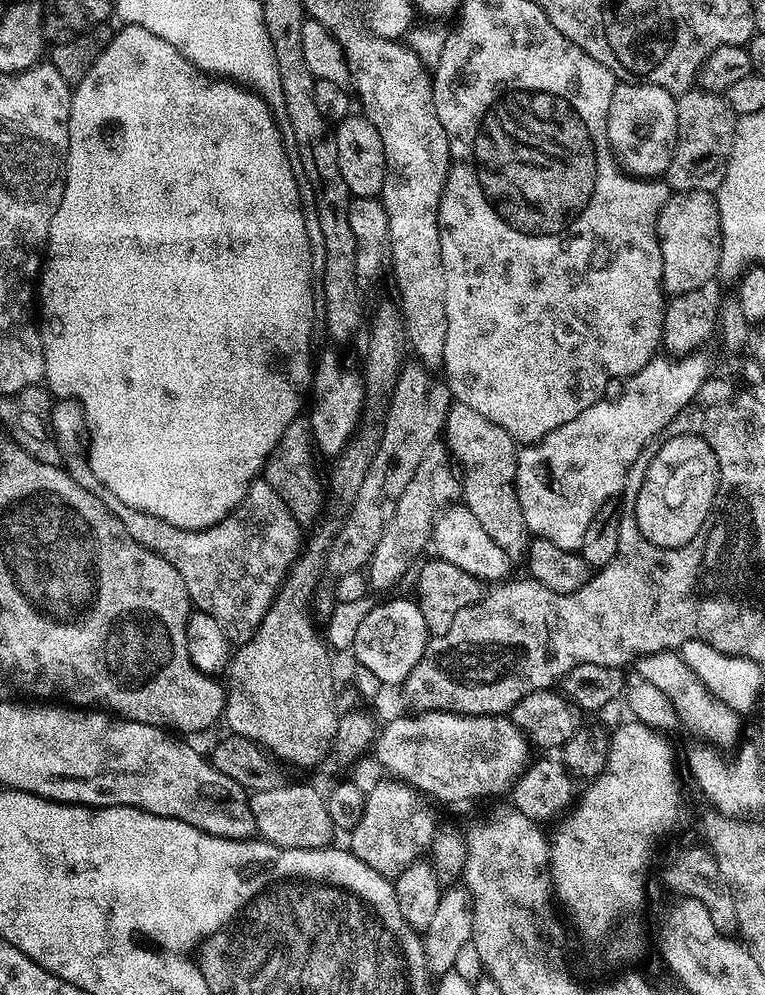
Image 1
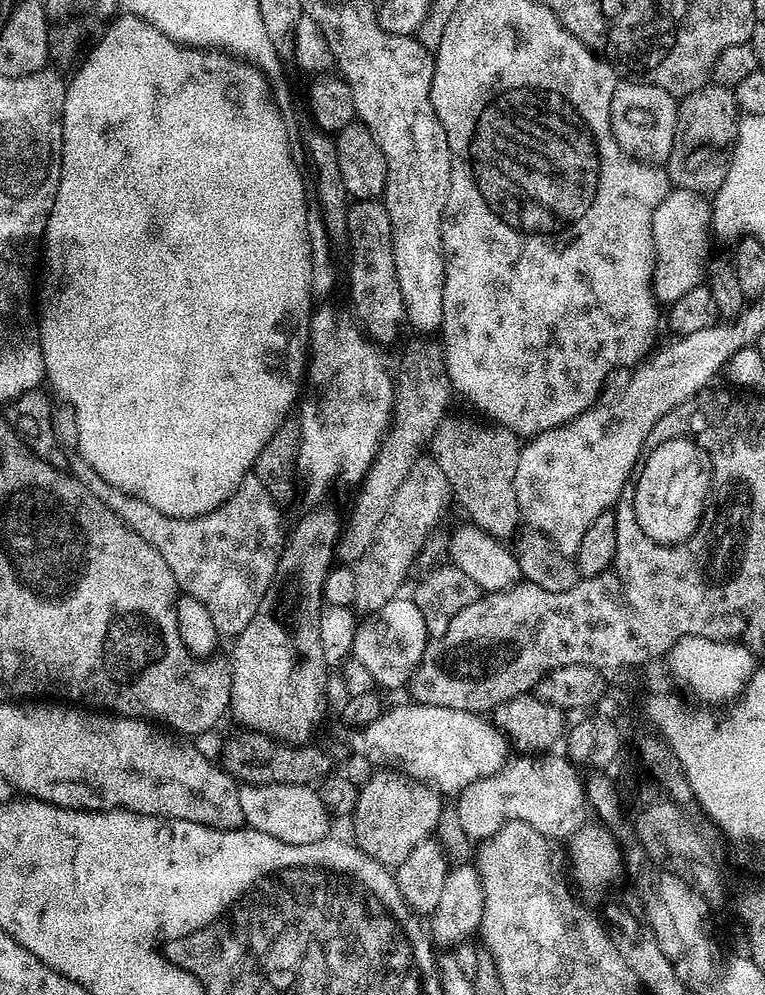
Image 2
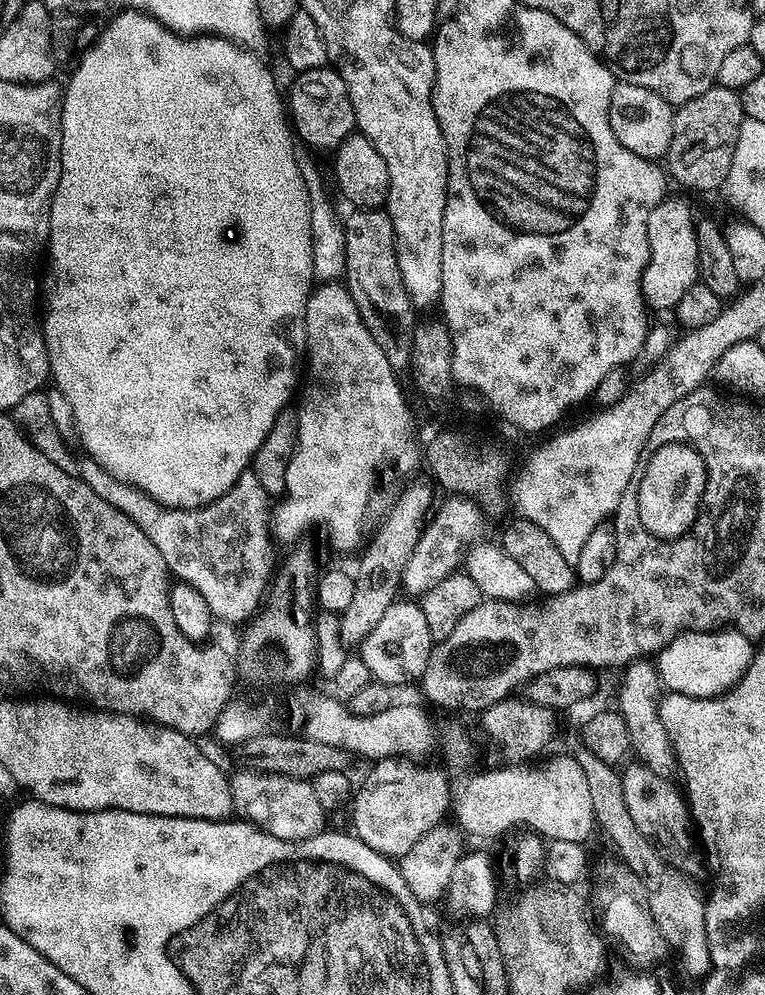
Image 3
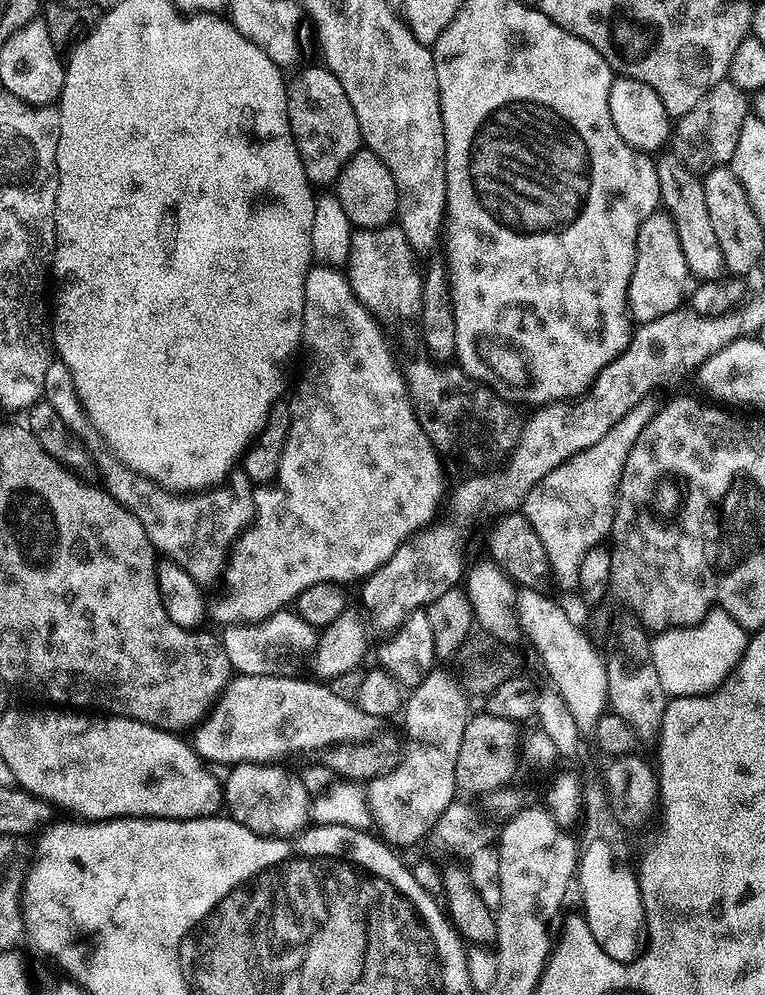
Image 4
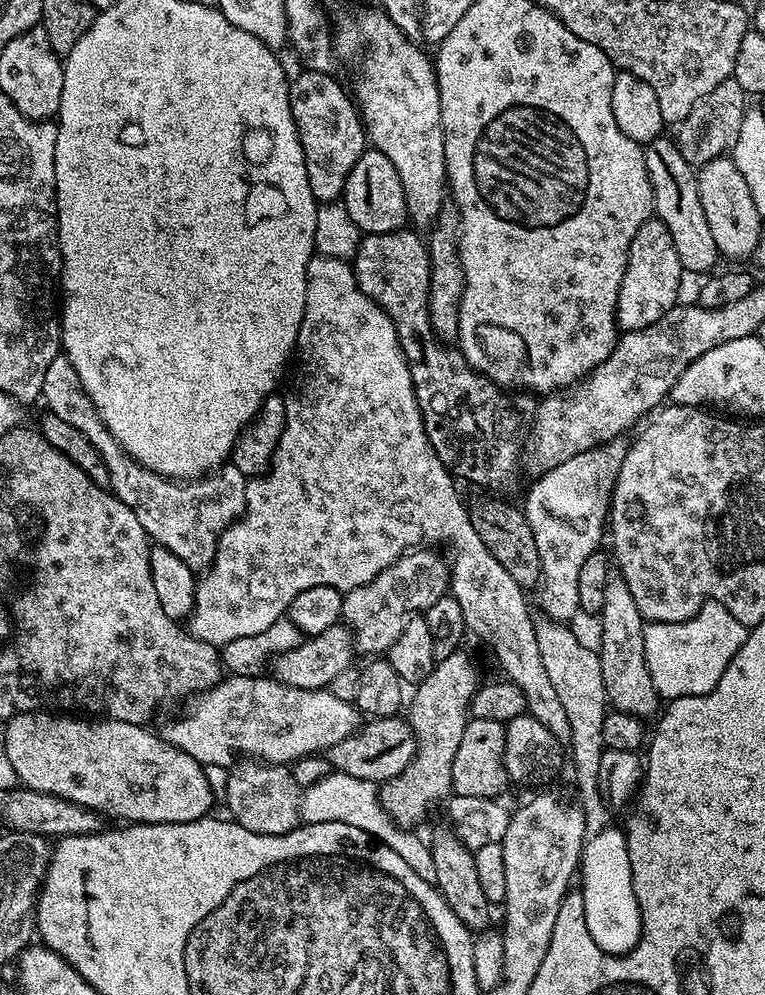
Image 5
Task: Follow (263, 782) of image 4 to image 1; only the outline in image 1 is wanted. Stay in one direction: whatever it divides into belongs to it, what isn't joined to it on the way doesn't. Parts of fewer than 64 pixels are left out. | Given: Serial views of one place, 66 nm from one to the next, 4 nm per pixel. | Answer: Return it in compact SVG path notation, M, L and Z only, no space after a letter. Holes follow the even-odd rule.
M286 782L274 790L251 793L249 804L257 833L269 844L280 848L326 848L333 843L334 829L325 793L308 784Z

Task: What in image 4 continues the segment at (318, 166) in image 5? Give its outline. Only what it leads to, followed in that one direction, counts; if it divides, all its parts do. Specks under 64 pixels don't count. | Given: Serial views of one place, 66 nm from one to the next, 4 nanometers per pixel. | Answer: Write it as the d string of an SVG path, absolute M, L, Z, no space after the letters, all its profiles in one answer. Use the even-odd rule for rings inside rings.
M323 66L303 68L293 80L291 77L287 81L286 114L308 179L316 186L332 186L346 162L362 147L358 118L354 106L350 106L350 98L346 98L346 90L342 90L342 82L334 78L331 70Z

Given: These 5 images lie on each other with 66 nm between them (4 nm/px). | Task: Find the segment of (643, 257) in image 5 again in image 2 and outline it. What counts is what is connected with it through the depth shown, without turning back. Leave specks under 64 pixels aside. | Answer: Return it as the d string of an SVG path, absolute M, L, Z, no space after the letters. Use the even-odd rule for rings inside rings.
M673 187L669 190L666 198L662 198L658 210L654 210L652 229L654 230L656 269L652 279L652 289L656 291L657 301L661 305L670 306L675 300L682 298L682 294L701 287L705 283L706 273L709 271L708 255L712 252L712 240L714 241L712 213L709 197L705 193L678 187Z

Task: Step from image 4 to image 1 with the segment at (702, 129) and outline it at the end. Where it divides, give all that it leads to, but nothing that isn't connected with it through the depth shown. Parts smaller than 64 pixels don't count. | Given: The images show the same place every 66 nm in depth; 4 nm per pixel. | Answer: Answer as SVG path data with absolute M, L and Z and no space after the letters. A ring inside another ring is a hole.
M699 86L676 97L676 113L678 134L666 173L666 183L672 192L706 190L715 193L722 186L722 178L726 178L726 166L730 162L736 137L737 114L728 105L727 95L705 92Z

